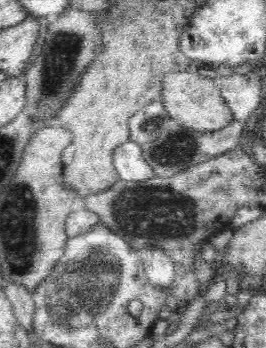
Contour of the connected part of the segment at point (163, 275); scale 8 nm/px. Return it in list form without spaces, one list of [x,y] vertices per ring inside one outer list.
[[[147,247],[137,251],[151,285],[165,289],[173,285],[177,263],[172,257],[159,247]]]

